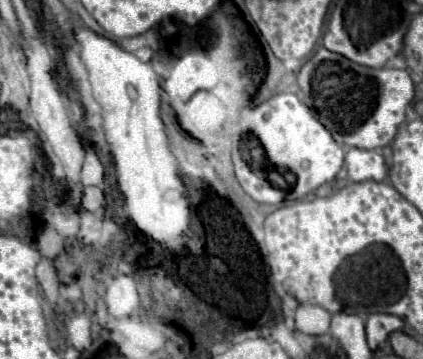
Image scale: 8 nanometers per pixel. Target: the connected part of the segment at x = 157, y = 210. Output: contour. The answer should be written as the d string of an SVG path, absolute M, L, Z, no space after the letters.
M85 28L77 30L77 40L93 96L103 108L107 144L115 160L127 216L139 232L181 254L189 234L189 198L179 178L175 156L167 148L167 136L159 116L159 76L151 62L141 62L133 54L123 52L115 42Z

